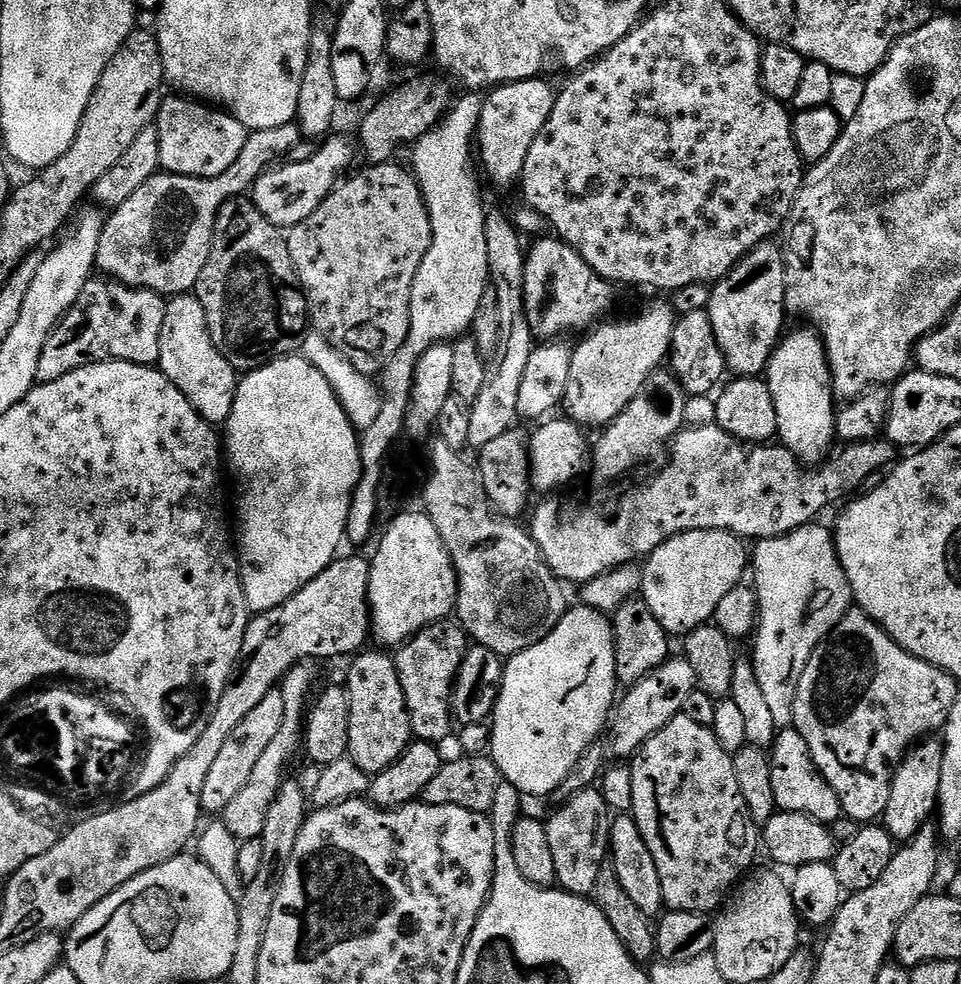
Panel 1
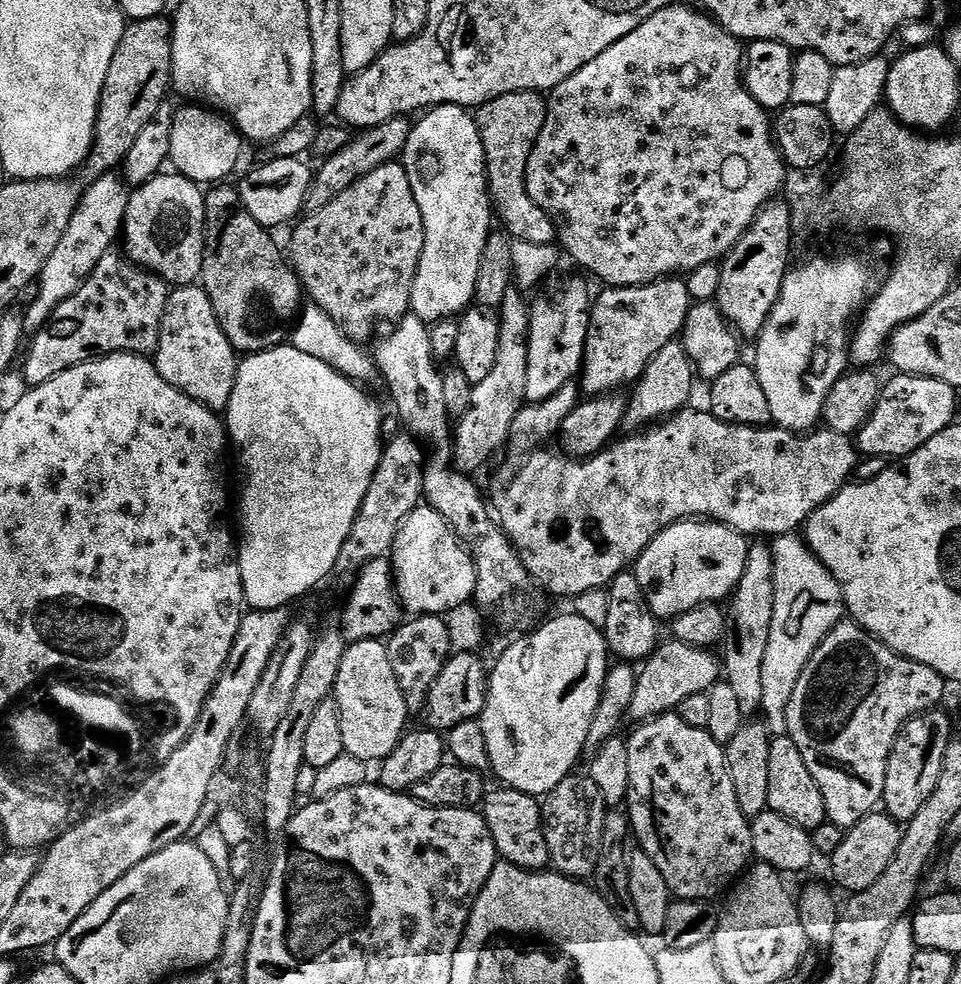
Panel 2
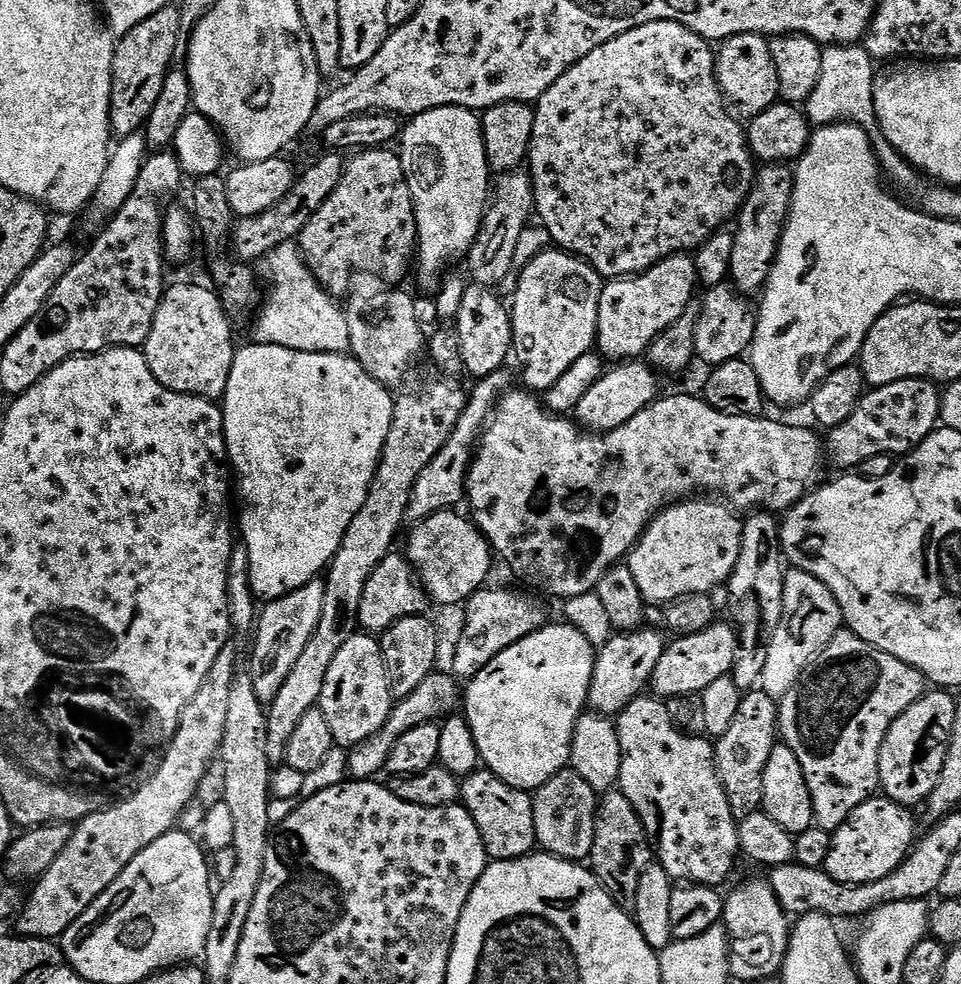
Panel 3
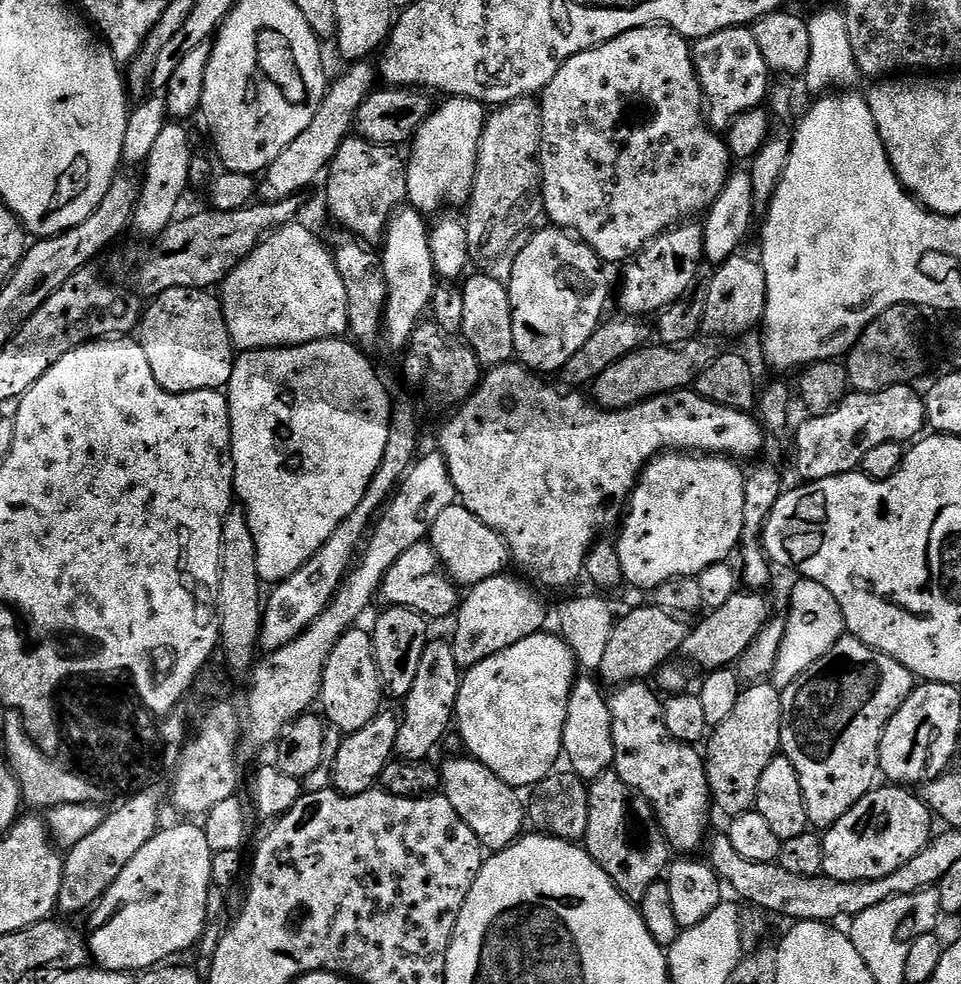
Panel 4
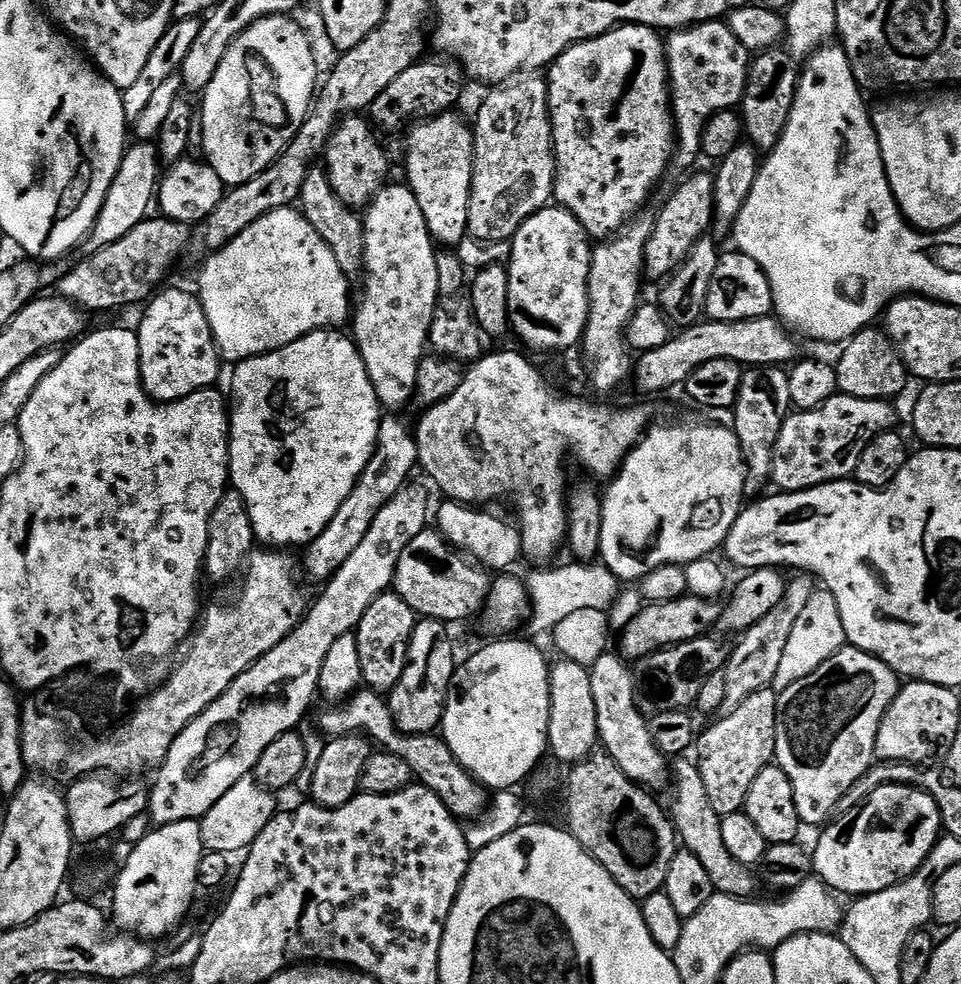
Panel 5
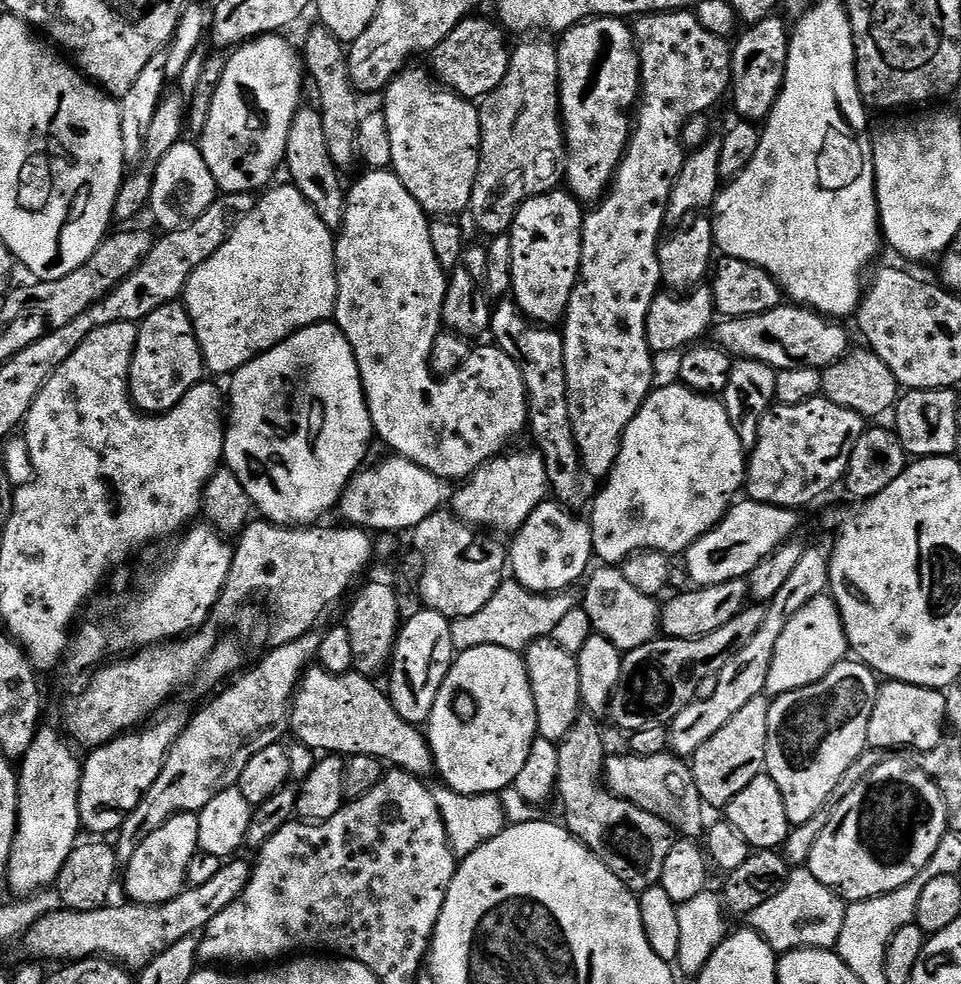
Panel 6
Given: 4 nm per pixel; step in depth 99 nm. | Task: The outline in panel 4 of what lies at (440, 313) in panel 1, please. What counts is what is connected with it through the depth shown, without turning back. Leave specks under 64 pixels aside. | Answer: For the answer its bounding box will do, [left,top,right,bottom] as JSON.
[406,98,486,214]

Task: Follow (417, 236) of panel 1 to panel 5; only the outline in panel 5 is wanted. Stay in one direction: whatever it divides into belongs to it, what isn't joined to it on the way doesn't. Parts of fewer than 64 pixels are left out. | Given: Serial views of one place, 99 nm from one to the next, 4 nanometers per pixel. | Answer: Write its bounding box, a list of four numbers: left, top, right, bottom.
[322,114,389,202]

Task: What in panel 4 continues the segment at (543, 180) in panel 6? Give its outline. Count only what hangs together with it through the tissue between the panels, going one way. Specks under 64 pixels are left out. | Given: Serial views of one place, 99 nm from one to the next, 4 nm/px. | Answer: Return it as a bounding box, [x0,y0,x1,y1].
[466,98,544,260]

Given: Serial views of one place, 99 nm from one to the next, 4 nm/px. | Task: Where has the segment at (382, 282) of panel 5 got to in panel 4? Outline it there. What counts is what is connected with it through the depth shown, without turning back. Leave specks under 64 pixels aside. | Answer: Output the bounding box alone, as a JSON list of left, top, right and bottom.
[382,206,438,349]

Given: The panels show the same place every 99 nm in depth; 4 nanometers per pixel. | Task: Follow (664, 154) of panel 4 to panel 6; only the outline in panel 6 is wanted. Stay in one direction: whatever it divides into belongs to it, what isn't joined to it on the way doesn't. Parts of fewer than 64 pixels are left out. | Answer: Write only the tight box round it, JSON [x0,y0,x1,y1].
[558,18,642,202]

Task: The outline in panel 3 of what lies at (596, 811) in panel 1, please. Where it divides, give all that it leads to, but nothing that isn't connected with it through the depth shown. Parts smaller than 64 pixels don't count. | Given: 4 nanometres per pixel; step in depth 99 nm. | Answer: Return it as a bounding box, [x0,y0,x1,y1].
[532,770,598,862]

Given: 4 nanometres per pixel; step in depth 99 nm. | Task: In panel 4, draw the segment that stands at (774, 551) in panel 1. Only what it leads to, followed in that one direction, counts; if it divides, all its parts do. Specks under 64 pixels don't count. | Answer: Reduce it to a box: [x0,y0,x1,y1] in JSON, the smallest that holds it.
[772,578,846,690]

